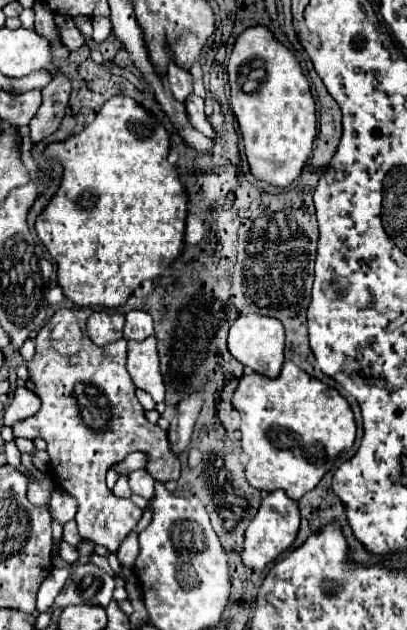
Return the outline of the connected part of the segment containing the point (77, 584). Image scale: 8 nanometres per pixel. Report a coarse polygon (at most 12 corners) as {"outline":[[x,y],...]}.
{"outline":[[94,563],[74,569],[54,605],[106,607],[114,579]]}

